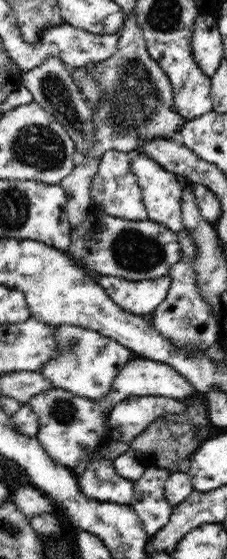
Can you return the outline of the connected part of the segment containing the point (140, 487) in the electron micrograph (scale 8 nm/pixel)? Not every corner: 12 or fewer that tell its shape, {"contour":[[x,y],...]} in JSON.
{"contour":[[147,468],[129,505],[150,536],[169,522],[164,485],[172,471]]}

